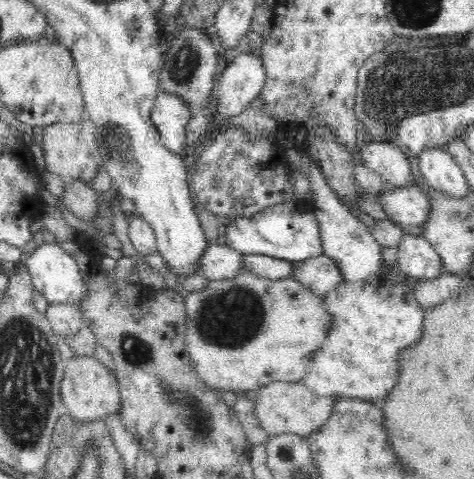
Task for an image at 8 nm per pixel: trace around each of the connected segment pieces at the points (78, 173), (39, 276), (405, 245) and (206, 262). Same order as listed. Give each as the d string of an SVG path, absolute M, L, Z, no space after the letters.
M87 117L78 122L52 123L46 126L41 144L46 169L68 181L82 179L89 182L98 174L100 166L103 166L102 155L96 145L96 136L96 125Z
M42 244L28 256L26 268L31 276L33 288L42 294L49 304L78 304L83 296L84 280L76 260L62 250L58 244Z
M408 234L399 243L395 269L401 275L418 279L434 278L442 274L441 267L441 257L423 237Z
M211 242L200 262L201 270L199 273L206 276L209 281L234 278L236 274L245 269L243 256L238 250Z

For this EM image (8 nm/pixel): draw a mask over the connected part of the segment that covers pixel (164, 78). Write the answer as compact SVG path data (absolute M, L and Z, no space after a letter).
M182 27L172 40L168 52L164 53L162 72L159 78L161 91L170 92L179 96L188 105L191 117L186 127L186 146L196 146L204 138L204 134L210 128L210 120L215 112L210 108L210 98L215 88L215 80L222 68L222 57L214 49L214 44L207 32L193 27Z

